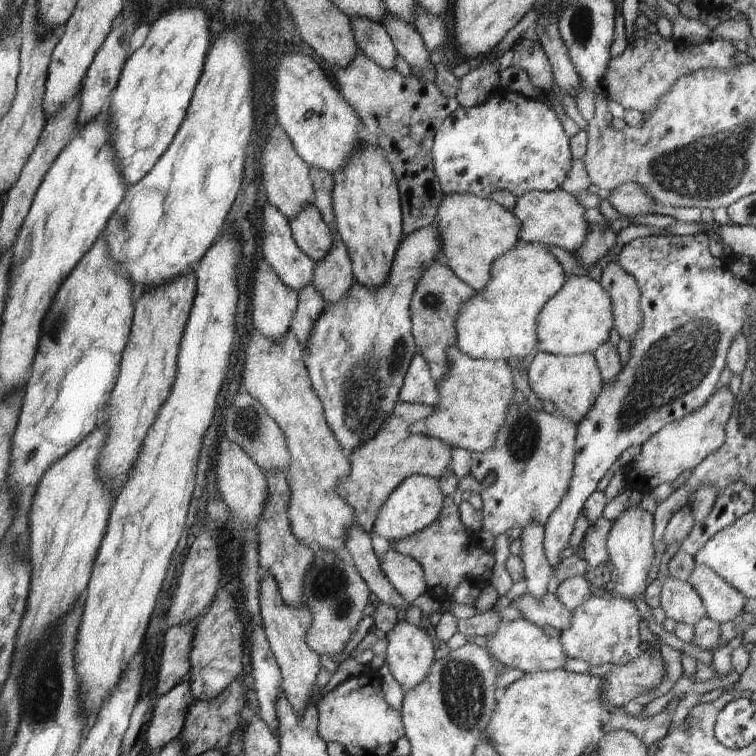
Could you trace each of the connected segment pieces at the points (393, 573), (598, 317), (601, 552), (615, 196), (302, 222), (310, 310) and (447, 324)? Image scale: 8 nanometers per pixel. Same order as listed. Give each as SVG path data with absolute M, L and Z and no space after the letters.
M392 547L379 558L379 563L386 580L408 605L426 593L423 568L412 557L400 554Z
M588 275L567 277L562 288L543 304L536 320L536 352L564 356L591 353L609 340L610 330L615 326L609 294Z
M600 517L587 528L582 539L580 548L585 561L593 566L609 564L608 551L606 548L607 534L613 522Z
M626 183L613 188L608 196L612 208L623 217L635 217L637 214L648 214L651 206L658 202L645 195L643 187Z
M306 205L294 218L288 220L292 238L298 248L313 261L325 258L331 249L333 238L317 206Z
M311 282L297 292L297 299L298 306L291 316L289 330L296 335L297 341L304 345L317 316L325 307L325 300Z
M440 258L428 263L423 268L422 276L414 287L414 294L409 304L412 317L412 334L426 366L433 379L438 383L443 379L448 368L446 348L455 346L455 318L458 307L465 303L475 290L448 268Z

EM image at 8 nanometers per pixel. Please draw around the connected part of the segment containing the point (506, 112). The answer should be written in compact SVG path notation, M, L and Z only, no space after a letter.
M502 88L492 92L488 100L473 107L458 105L438 128L431 157L444 195L474 195L481 199L488 199L495 190L505 190L517 197L533 190L560 189L573 161L569 137L548 104Z

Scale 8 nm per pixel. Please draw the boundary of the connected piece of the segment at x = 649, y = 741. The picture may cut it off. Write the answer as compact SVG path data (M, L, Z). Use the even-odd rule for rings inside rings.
M608 705L607 709L611 713L614 728L634 733L642 741L642 744L645 744L646 748L664 738L670 728L672 715L666 711L666 708L647 719L637 719L626 713L622 707Z

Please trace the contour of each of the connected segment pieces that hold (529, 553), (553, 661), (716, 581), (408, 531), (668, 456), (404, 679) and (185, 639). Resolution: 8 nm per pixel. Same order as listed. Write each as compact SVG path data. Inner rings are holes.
M537 522L526 523L520 536L522 576L526 579L527 592L540 600L547 592L548 582L555 574L545 555L543 540L545 525Z
M524 617L504 622L500 620L492 636L486 639L485 648L494 659L510 668L519 668L524 673L562 669L567 659L558 637L548 636L543 629L528 622Z
M695 562L687 583L702 599L707 616L716 622L728 622L743 611L747 598L709 566Z
M426 475L406 477L378 509L373 530L377 535L386 538L391 545L395 540L420 532L438 518L438 513L442 510L444 497L445 494L442 492L437 478Z
M718 386L714 394L700 407L692 412L686 413L680 420L675 420L666 426L663 426L658 432L655 432L642 446L640 454L625 469L625 482L632 490L638 490L643 494L656 490L659 484L665 482L674 482L680 474L686 470L695 469L708 455L716 452L725 441L725 426L732 414L736 398L730 392L729 387Z
M403 618L386 633L385 664L404 692L420 684L434 659L434 644L424 629L409 624Z
M194 623L187 625L170 627L165 632L164 648L160 658L158 670L158 682L155 691L158 697L165 695L171 688L178 683L186 680L189 670L189 650L193 639Z

